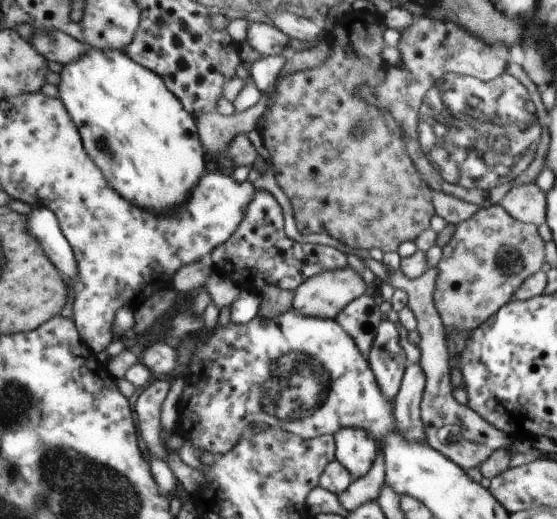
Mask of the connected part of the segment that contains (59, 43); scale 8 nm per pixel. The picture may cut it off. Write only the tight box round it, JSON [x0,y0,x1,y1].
[31,31,90,65]

